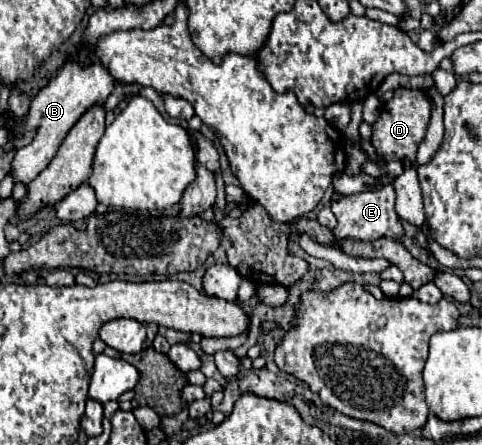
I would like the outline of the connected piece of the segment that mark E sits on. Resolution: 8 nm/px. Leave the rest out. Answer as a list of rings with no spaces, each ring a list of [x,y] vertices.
[[[385,184],[377,192],[359,192],[353,196],[343,196],[341,200],[331,204],[335,218],[339,220],[333,230],[335,238],[355,238],[355,240],[377,240],[377,238],[395,238],[403,236],[403,226],[395,212],[395,190],[391,184]]]

